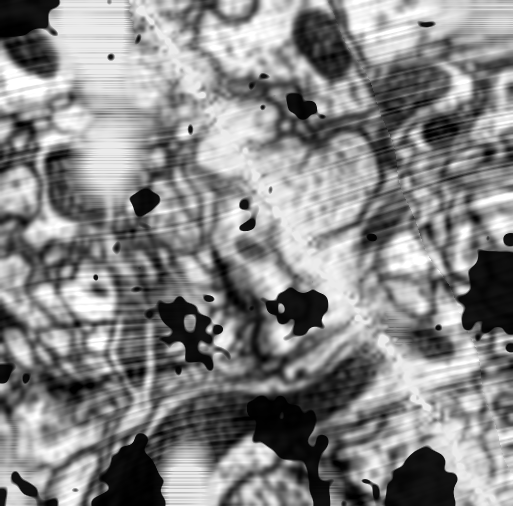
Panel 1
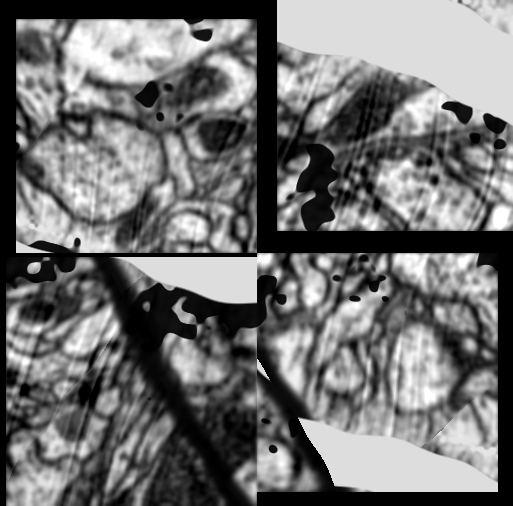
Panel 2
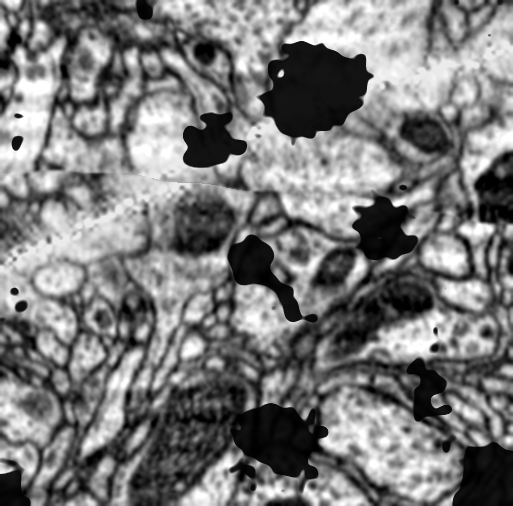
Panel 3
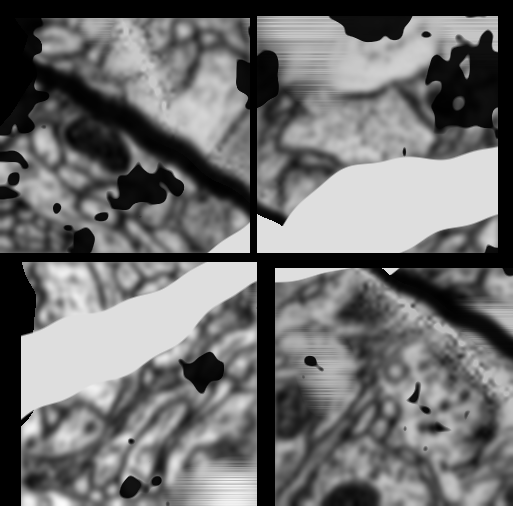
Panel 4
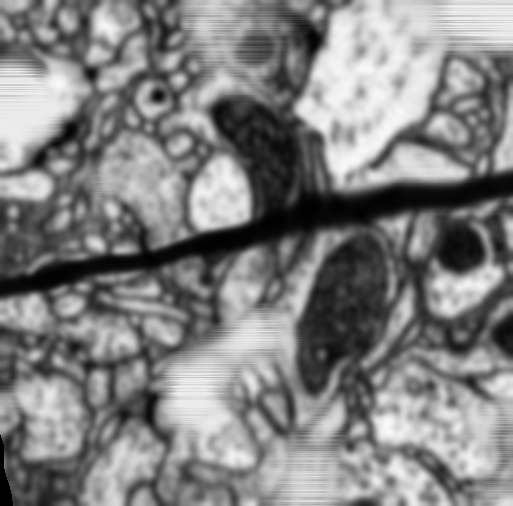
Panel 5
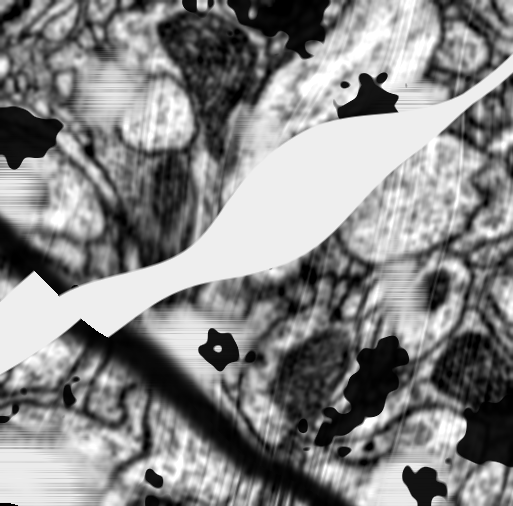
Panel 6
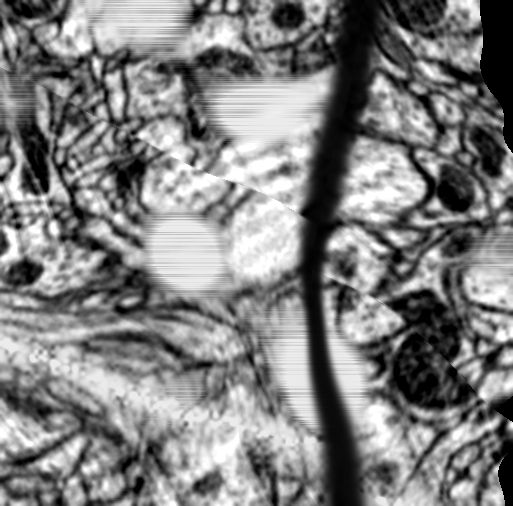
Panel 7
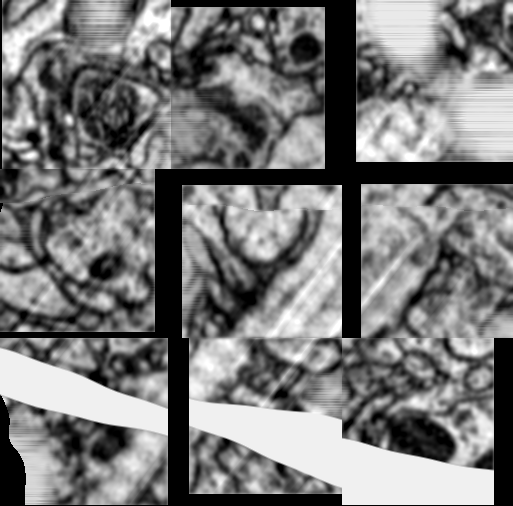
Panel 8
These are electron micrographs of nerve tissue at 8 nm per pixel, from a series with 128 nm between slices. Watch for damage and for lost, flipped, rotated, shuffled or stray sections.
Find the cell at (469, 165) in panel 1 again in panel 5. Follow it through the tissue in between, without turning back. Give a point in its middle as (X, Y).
(429, 217)

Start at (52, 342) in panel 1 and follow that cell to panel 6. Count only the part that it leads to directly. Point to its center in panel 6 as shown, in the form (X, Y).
(90, 364)

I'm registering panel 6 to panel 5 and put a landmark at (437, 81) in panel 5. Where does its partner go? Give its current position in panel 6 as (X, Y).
(436, 56)

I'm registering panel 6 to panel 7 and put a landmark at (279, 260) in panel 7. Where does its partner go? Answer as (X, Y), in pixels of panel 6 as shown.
(272, 298)

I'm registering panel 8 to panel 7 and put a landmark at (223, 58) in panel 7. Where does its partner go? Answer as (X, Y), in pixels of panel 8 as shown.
(246, 95)

